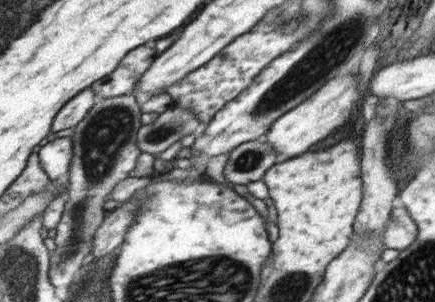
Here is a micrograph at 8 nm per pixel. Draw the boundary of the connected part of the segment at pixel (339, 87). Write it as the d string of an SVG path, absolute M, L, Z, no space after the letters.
M350 72L343 76L336 76L301 104L298 104L289 112L284 112L275 120L264 134L264 138L266 138L265 142L268 142L275 149L278 156L277 162L280 163L307 152L309 146L313 146L315 142L327 138L331 132L335 132L335 128L345 124L351 110L356 108L355 102L361 98L357 89L358 81L358 73Z

